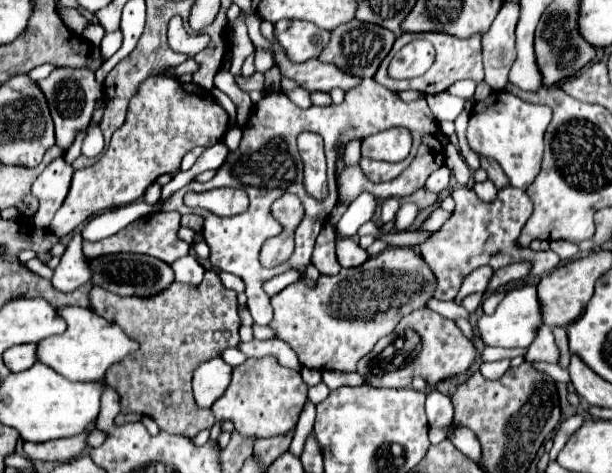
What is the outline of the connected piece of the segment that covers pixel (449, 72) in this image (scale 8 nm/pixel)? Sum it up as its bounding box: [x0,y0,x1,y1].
[373,33,483,95]

